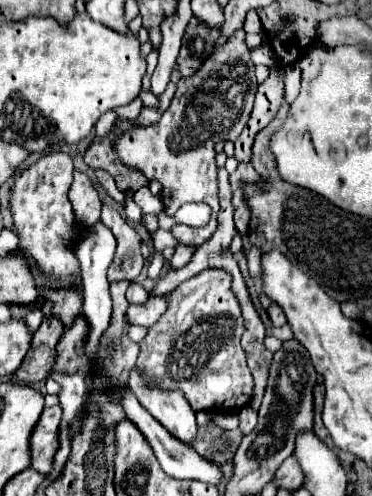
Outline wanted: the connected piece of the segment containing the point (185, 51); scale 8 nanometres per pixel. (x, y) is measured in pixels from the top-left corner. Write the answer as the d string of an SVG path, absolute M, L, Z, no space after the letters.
M195 16L191 18L183 34L181 54L177 58L183 78L189 78L199 70L199 66L211 56L211 50L215 48L215 42L219 36L221 36L221 30L207 30L203 22L199 22Z

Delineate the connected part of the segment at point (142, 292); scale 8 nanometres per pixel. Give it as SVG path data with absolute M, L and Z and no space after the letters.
M131 282L129 290L127 290L127 300L129 300L131 304L145 304L145 302L149 300L149 296L147 296L147 290L145 290L141 284Z

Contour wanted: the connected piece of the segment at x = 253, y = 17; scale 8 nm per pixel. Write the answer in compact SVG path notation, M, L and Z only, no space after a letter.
M249 12L247 14L247 20L245 20L245 32L255 32L255 34L261 34L263 28L261 28L261 20L257 16L257 12Z

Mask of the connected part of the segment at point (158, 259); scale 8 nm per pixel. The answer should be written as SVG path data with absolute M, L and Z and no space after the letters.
M155 252L155 254L153 254L153 260L151 260L151 264L149 264L147 276L149 276L151 280L157 280L157 278L159 278L159 274L161 274L161 268L163 268L163 264L165 264L165 260L163 260L161 252Z

